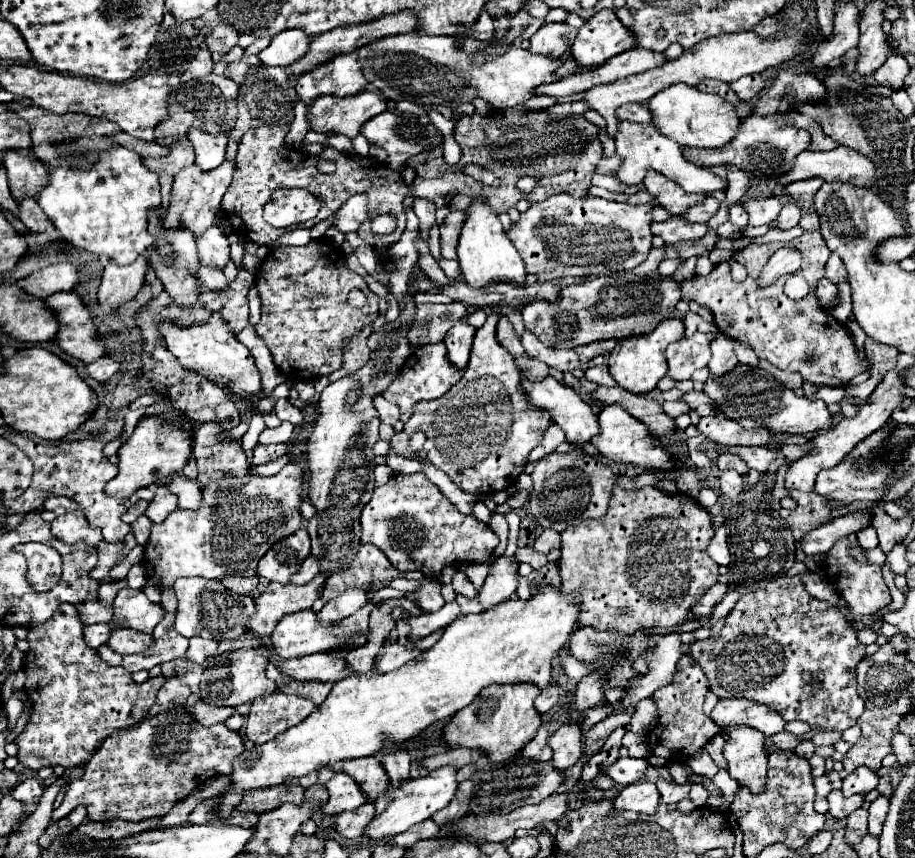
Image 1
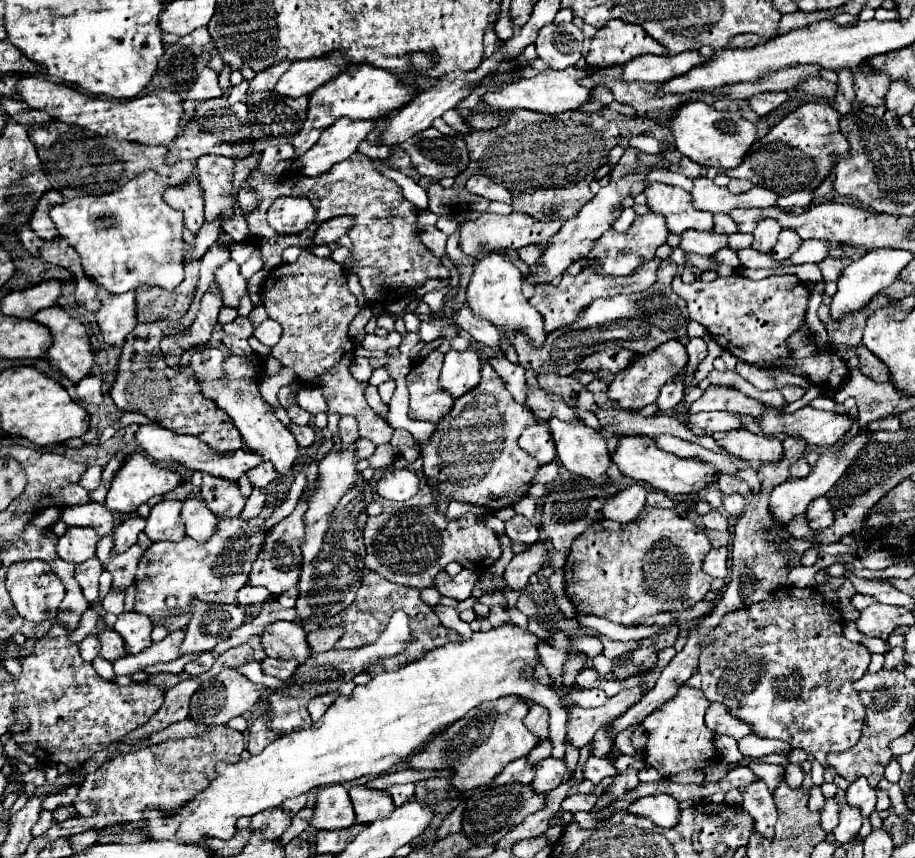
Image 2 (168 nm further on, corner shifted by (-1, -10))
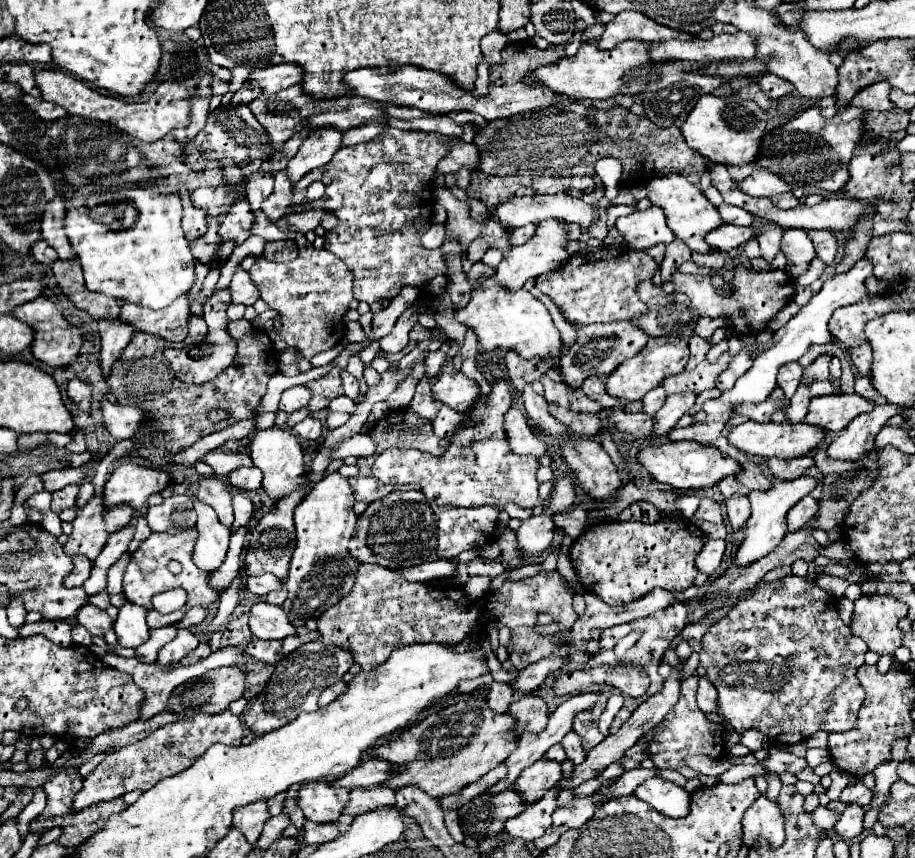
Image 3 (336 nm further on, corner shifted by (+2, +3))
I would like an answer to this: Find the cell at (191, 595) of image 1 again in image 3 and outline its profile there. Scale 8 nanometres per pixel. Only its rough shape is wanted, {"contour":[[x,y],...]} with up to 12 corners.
{"contour":[[178,630],[158,652],[158,664],[180,662],[196,648],[196,634]]}

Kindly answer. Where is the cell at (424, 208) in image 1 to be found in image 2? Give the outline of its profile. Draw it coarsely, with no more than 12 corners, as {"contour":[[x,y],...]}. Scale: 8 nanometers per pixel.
{"contour":[[437,227],[421,231],[423,245],[437,257],[445,255],[447,235]]}

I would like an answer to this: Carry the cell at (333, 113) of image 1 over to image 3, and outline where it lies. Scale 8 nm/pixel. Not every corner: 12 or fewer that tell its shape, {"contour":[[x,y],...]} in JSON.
{"contour":[[316,128],[288,162],[288,178],[328,164],[344,132]]}

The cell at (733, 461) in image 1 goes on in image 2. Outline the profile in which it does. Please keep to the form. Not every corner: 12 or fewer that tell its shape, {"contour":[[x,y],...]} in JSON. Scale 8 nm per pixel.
{"contour":[[719,475],[717,485],[723,495],[741,493],[747,497],[751,489],[733,475]]}

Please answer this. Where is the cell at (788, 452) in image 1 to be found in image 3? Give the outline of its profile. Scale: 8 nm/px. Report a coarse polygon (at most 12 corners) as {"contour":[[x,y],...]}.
{"contour":[[810,456],[766,460],[770,474],[792,480],[804,474],[814,460]]}

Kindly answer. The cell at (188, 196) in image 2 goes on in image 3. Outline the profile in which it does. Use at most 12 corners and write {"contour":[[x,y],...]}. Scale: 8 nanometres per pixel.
{"contour":[[180,188],[184,236],[194,240],[206,232],[206,212],[192,206],[190,192]]}

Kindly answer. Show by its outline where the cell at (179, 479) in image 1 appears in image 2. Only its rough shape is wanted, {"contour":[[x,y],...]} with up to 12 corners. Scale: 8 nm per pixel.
{"contour":[[185,499],[181,517],[187,535],[205,543],[217,517],[203,499]]}

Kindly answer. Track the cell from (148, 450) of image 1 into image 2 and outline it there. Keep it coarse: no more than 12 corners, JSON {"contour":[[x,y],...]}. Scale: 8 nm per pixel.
{"contour":[[131,455],[105,507],[129,515],[181,483],[179,473]]}

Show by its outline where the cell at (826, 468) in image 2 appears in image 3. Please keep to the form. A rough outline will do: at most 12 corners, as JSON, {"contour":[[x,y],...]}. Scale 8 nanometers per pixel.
{"contour":[[804,474],[750,492],[752,514],[736,564],[772,552],[788,510],[818,484]]}

